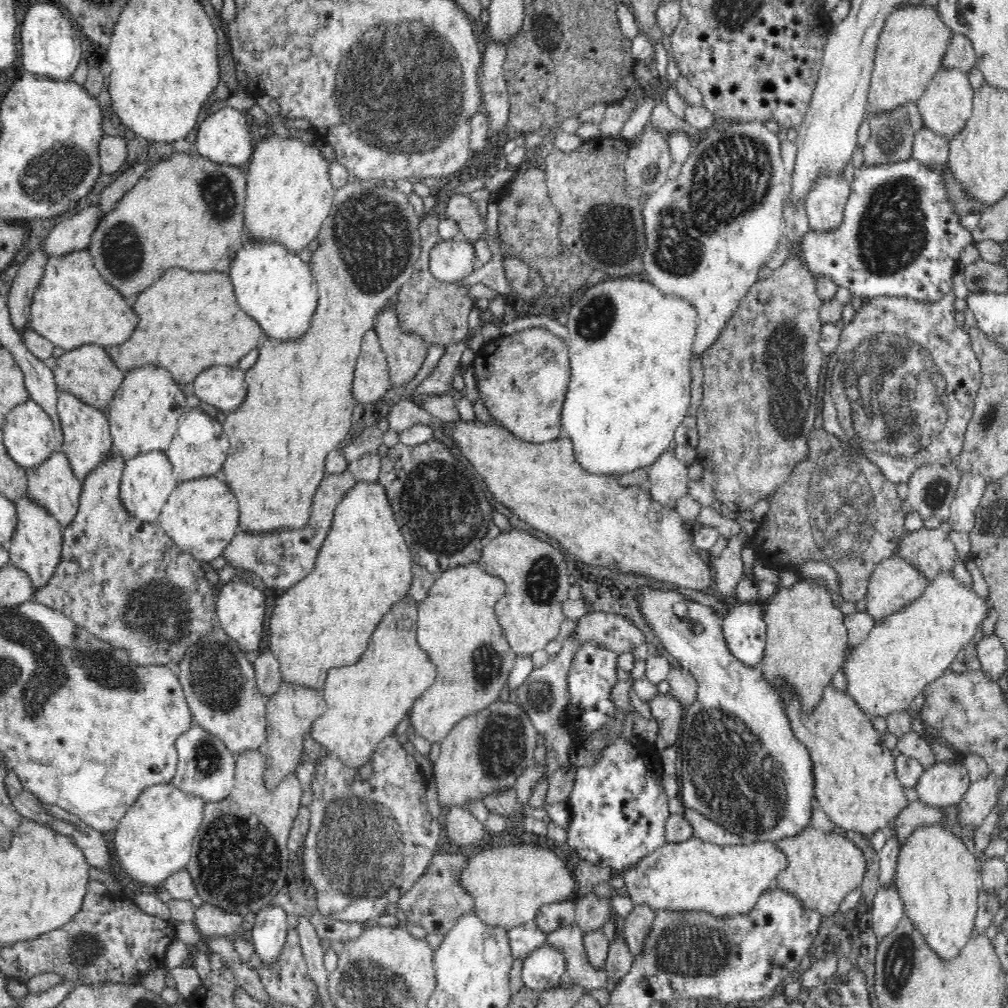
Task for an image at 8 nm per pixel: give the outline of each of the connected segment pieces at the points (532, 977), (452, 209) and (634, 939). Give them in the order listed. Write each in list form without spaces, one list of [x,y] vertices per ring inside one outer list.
[[[542,946],[523,959],[521,976],[523,988],[534,992],[557,988],[560,976],[567,970],[561,951],[550,946]]]
[[[453,195],[446,204],[446,216],[459,224],[460,237],[470,242],[486,235],[486,223],[477,212],[477,205],[469,195]]]
[[[642,904],[633,908],[630,915],[623,920],[624,938],[633,958],[645,950],[645,941],[653,928],[654,911]]]

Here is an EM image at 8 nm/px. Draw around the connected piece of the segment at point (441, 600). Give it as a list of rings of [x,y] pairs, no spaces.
[[[471,561],[439,573],[426,598],[416,606],[418,644],[437,668],[434,682],[415,699],[409,712],[409,720],[418,736],[423,736],[431,743],[441,742],[464,715],[474,714],[500,698],[500,690],[508,680],[517,655],[510,648],[495,613],[496,603],[504,594],[505,583],[502,579],[482,569],[479,562]]]

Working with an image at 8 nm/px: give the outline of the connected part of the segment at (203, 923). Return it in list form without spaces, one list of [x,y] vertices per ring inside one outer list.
[[[204,903],[195,910],[193,922],[204,938],[226,937],[241,932],[245,918],[241,915],[222,910],[214,904]]]

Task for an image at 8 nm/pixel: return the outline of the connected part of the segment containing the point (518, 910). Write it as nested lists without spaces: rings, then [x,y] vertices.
[[[540,841],[530,846],[508,844],[480,851],[470,857],[468,866],[461,872],[462,887],[474,898],[472,910],[490,925],[501,925],[506,931],[513,930],[516,926],[524,924],[536,917],[543,905],[563,902],[564,898],[572,897],[574,892],[574,878],[570,876],[566,864],[550,850],[536,848]]]

